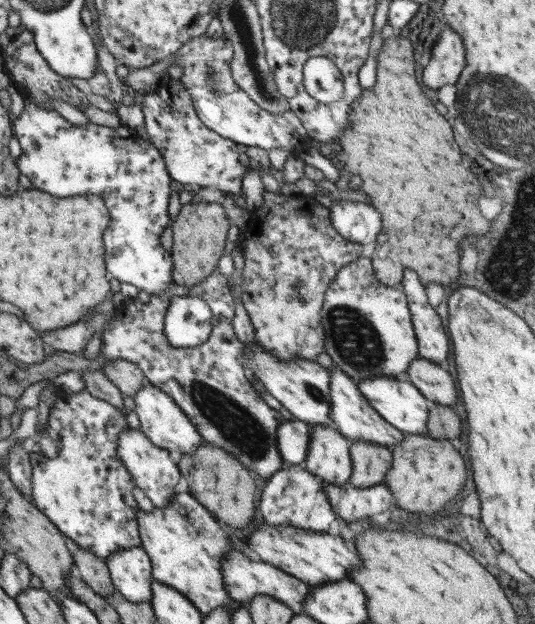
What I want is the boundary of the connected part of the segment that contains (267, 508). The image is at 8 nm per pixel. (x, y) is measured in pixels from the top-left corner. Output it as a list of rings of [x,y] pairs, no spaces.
[[[302,465],[282,467],[266,480],[260,493],[258,511],[268,525],[292,525],[304,531],[324,533],[335,518],[324,495],[324,483],[320,478],[308,473]]]

